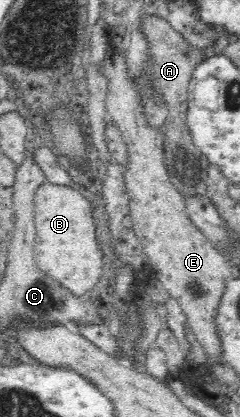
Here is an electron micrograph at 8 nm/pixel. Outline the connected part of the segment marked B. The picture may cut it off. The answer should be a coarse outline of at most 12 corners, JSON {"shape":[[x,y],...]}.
{"shape":[[35,192],[39,268],[77,296],[103,268],[91,202]]}

